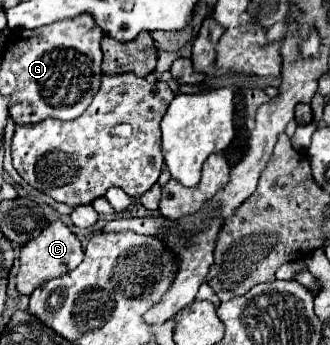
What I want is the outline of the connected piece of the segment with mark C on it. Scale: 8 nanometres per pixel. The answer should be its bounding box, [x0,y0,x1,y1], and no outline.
[16,221,84,295]

